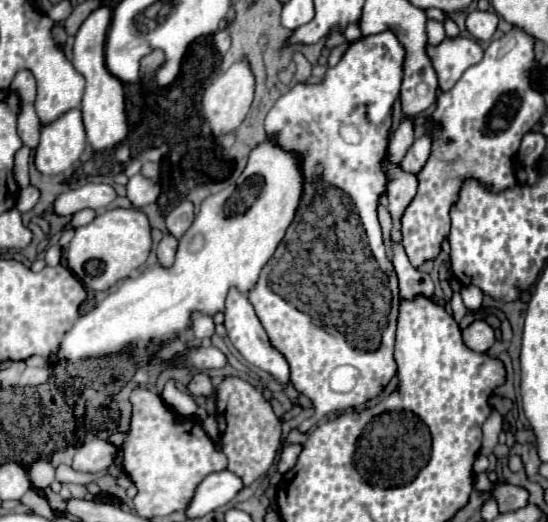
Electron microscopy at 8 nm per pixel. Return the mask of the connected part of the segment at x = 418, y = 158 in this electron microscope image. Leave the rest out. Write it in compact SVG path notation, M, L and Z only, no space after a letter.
M428 136L414 140L414 144L406 150L406 154L400 162L400 168L406 170L406 172L420 172L430 158L430 148L432 148L432 142L430 142Z

